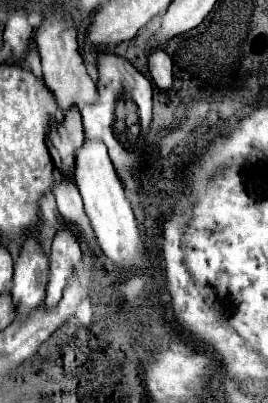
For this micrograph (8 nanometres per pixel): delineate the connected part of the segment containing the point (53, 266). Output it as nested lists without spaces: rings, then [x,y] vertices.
[[[60,228],[54,236],[52,250],[50,250],[50,282],[46,290],[46,306],[52,308],[58,304],[68,278],[74,270],[74,266],[82,258],[82,248],[78,242],[78,236],[72,230]]]

